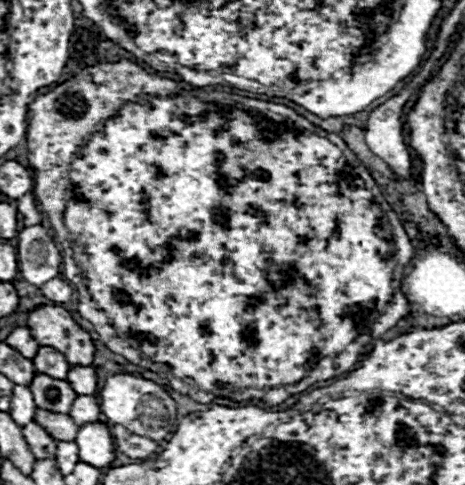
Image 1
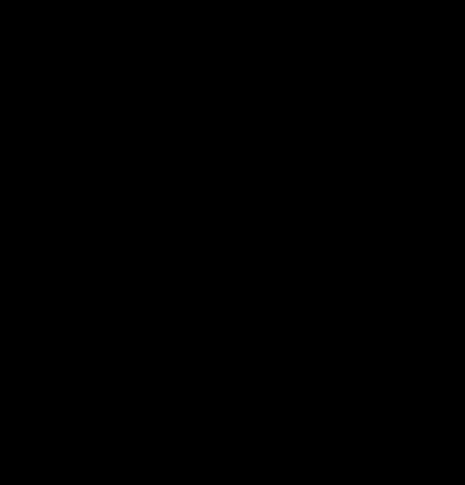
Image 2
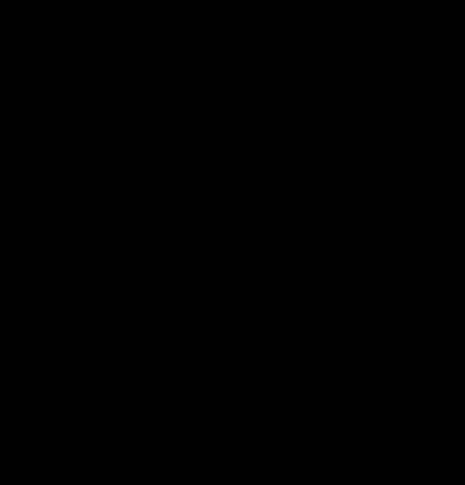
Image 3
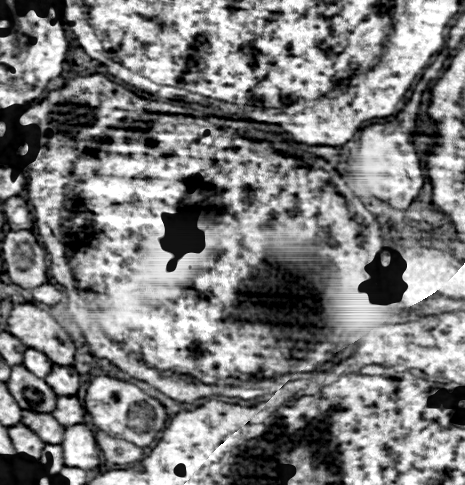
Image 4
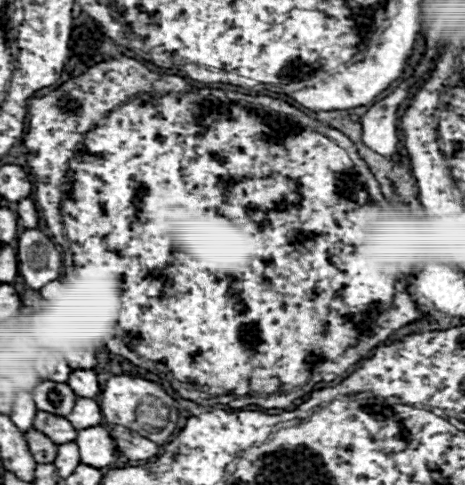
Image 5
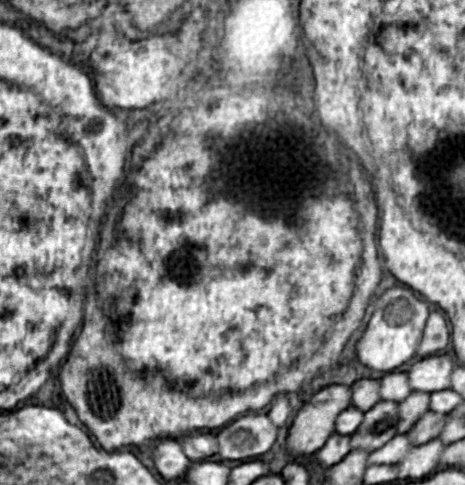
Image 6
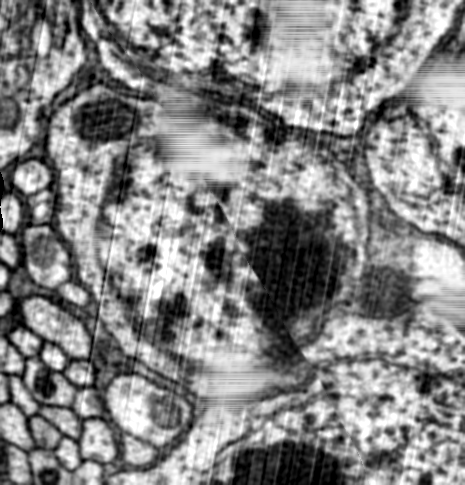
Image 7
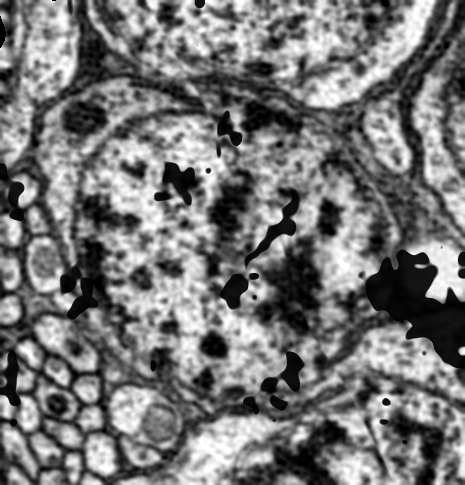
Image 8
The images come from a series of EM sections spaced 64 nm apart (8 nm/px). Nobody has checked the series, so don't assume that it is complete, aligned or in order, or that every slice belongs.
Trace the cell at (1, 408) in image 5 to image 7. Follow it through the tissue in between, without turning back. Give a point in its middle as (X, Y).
(0, 382)

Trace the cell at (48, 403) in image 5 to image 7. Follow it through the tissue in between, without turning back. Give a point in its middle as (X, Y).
(48, 388)

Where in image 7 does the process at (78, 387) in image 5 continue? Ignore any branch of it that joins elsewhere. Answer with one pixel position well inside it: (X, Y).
(81, 373)

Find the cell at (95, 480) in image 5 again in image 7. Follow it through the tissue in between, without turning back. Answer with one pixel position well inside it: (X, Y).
(88, 481)

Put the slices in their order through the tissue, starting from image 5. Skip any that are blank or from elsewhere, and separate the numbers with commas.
5, 1, 8, 4, 6, 7

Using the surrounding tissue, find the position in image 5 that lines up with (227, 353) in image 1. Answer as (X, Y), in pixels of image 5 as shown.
(227, 353)

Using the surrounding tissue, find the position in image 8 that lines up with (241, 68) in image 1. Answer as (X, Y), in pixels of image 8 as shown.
(234, 56)

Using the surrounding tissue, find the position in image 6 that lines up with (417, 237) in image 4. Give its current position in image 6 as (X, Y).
(207, 46)

